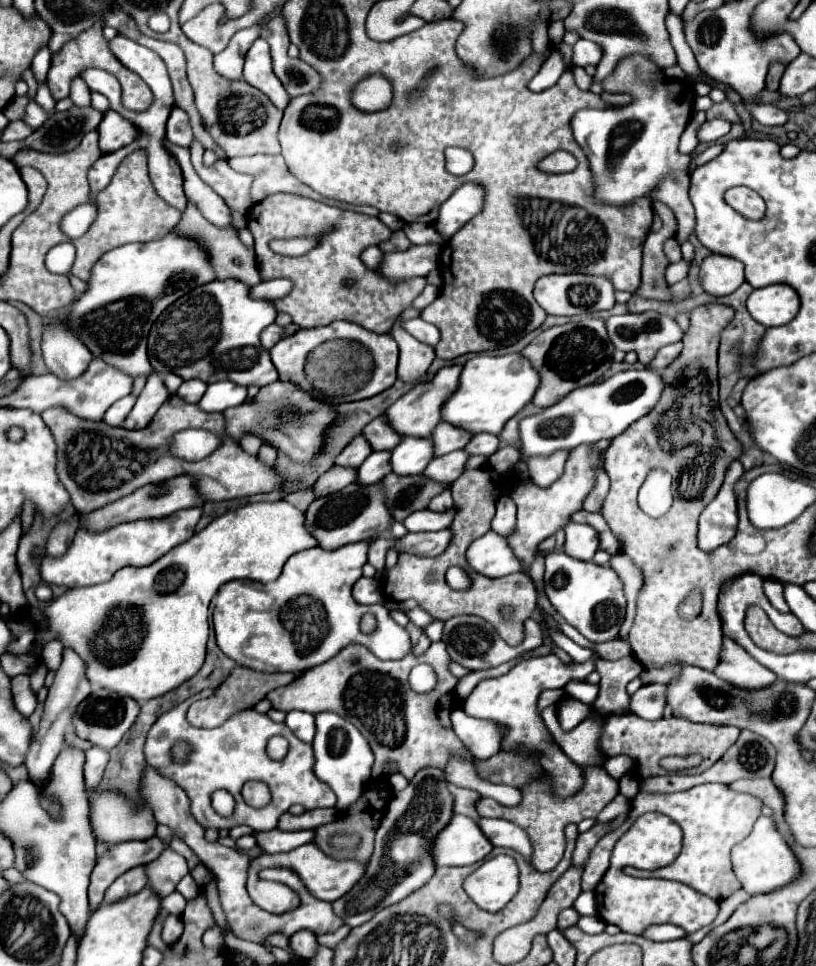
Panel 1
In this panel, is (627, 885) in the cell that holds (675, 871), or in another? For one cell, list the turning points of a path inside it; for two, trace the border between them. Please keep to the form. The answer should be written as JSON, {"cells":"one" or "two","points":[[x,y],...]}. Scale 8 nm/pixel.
{"cells":"two","points":[[623,869],[626,874],[635,878],[666,879],[687,884],[696,892],[710,896],[710,898],[719,903]]}

